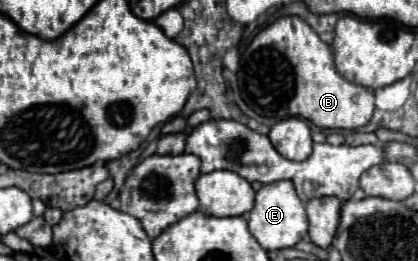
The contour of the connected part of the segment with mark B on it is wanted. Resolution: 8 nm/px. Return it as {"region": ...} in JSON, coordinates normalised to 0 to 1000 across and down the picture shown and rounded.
{"region":[[[670,65],[603,149],[579,203],[569,318],[593,410],[632,448],[684,456],[703,441],[770,494],[856,494],[895,433],[895,356],[828,310],[804,272],[789,180],[718,65]]]}

